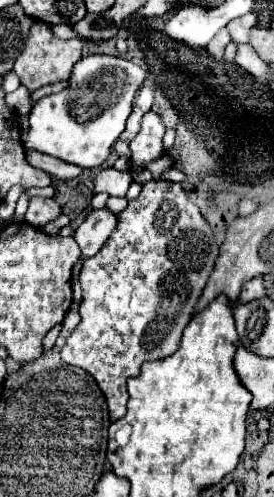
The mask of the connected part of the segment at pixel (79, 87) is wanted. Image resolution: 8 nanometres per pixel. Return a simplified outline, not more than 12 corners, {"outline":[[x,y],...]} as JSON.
{"outline":[[83,57],[39,99],[25,149],[99,167],[147,71]]}

